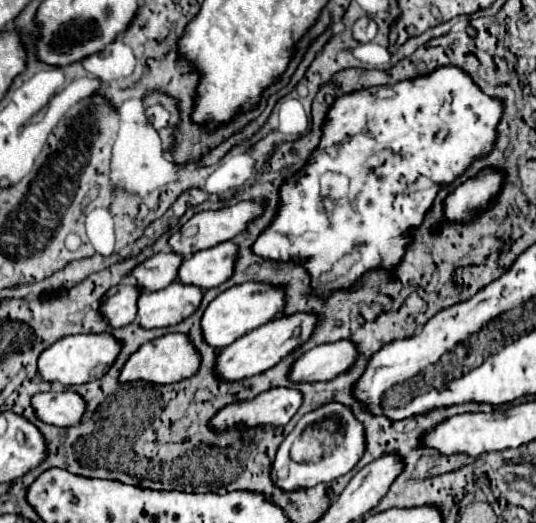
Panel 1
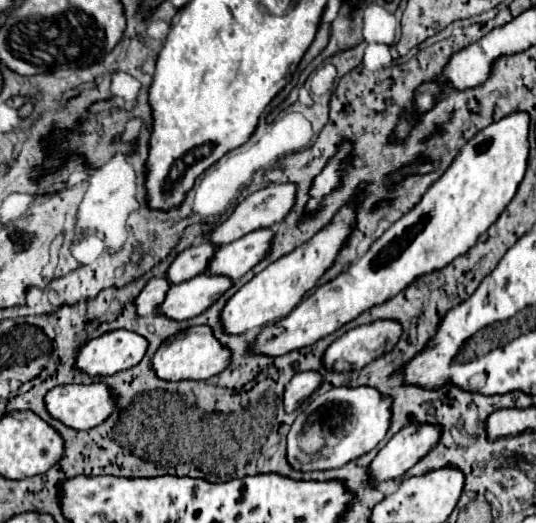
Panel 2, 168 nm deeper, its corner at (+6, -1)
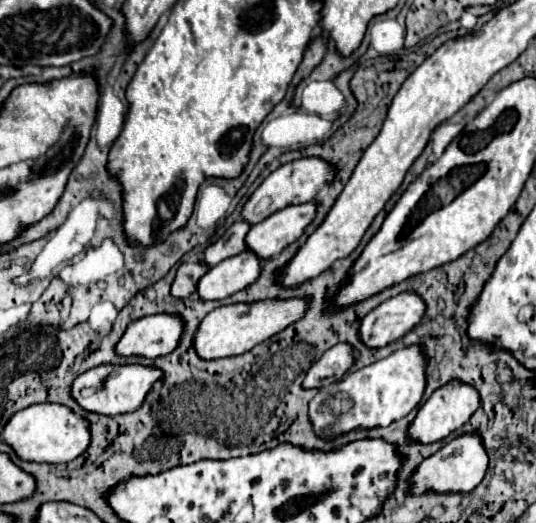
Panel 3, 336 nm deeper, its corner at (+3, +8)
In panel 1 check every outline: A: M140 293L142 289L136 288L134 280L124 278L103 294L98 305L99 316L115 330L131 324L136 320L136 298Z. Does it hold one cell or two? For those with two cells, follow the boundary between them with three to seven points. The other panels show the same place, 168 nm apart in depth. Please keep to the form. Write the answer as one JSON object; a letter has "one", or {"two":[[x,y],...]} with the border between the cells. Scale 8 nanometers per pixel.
{"A":"one"}

